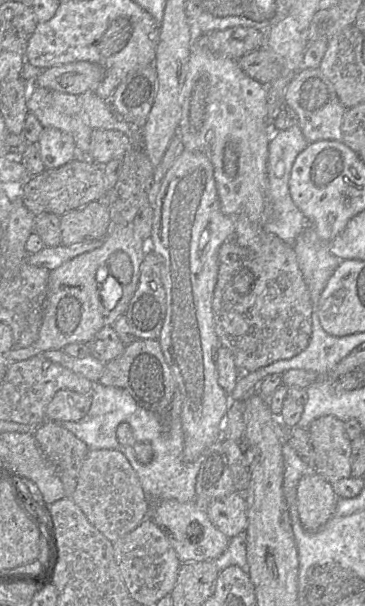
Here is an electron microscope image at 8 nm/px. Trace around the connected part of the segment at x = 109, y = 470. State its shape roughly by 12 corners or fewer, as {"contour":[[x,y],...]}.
{"contour":[[88,451],[71,499],[112,543],[151,504],[127,458]]}

